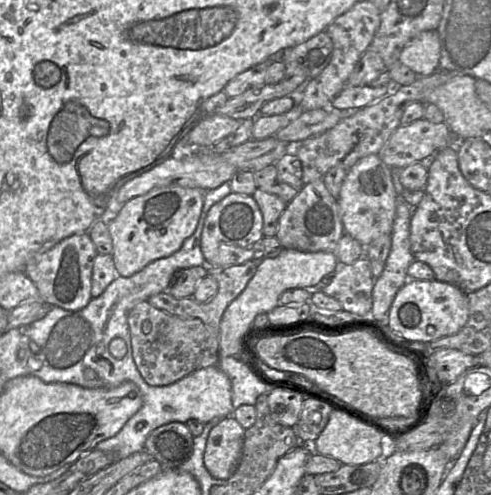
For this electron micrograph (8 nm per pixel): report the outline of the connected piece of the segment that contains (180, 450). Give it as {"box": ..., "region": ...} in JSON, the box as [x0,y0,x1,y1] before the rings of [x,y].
{"box":[144,422,193,469],"region":[[[170,422],[148,435],[144,449],[164,469],[175,469],[191,456],[193,438],[186,423]]]}

